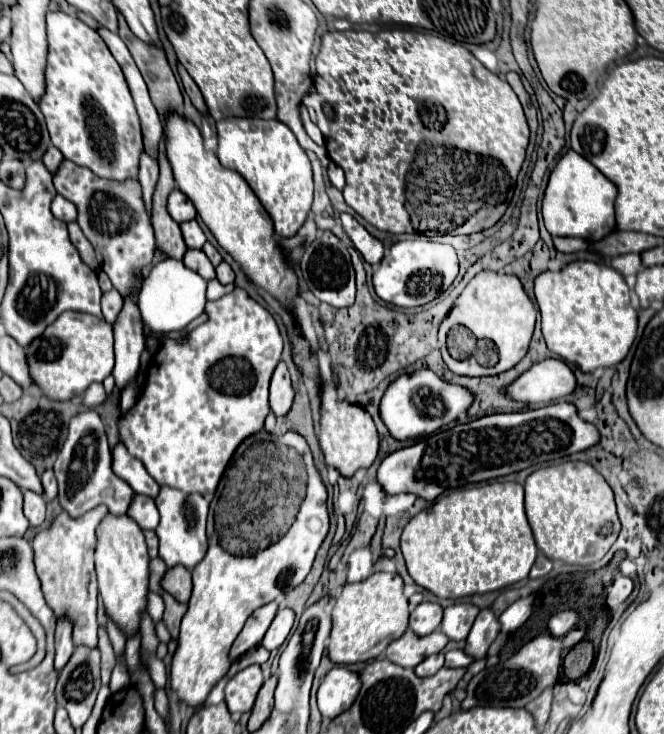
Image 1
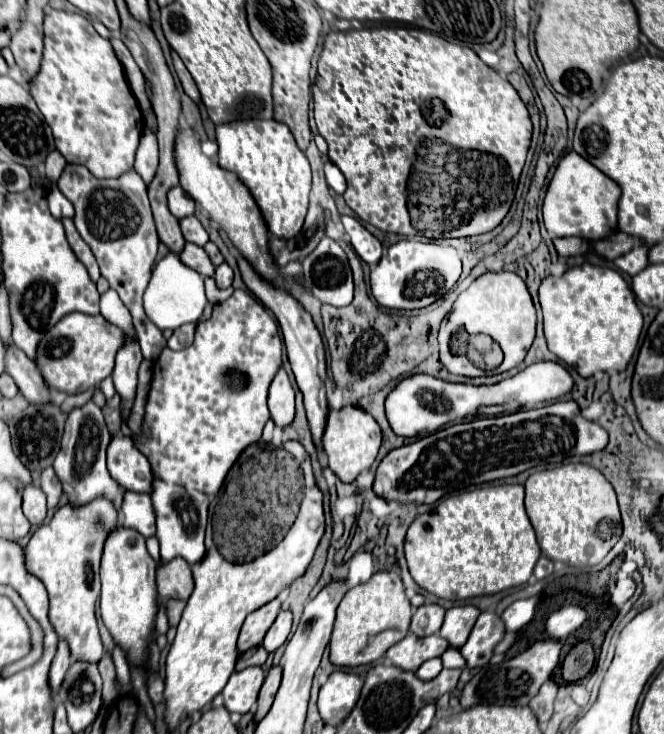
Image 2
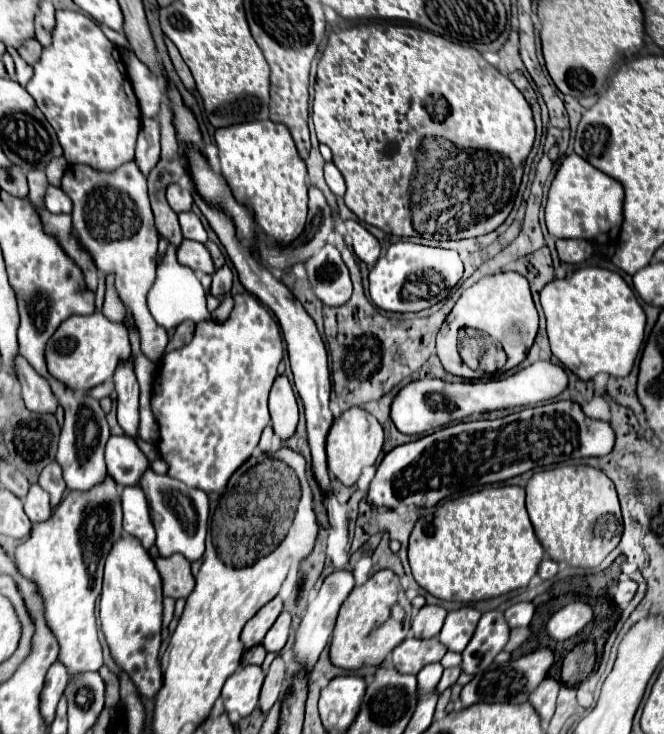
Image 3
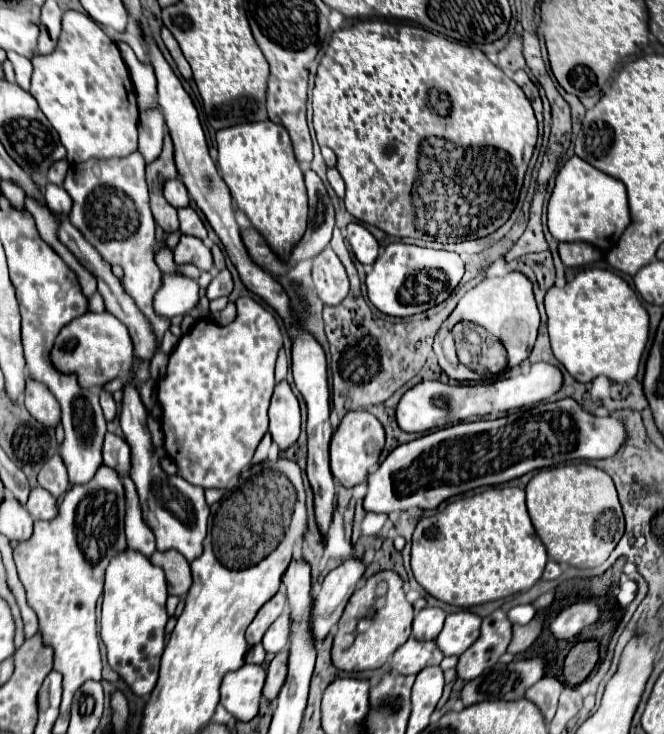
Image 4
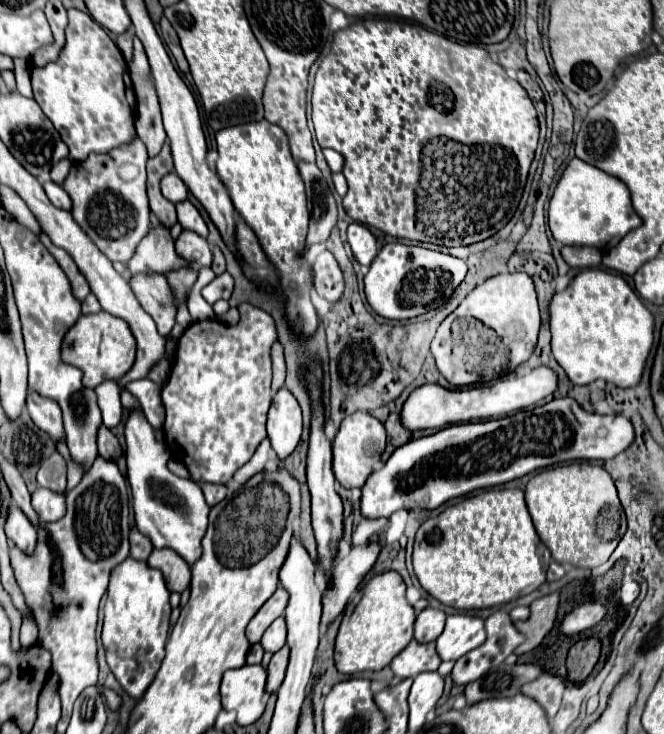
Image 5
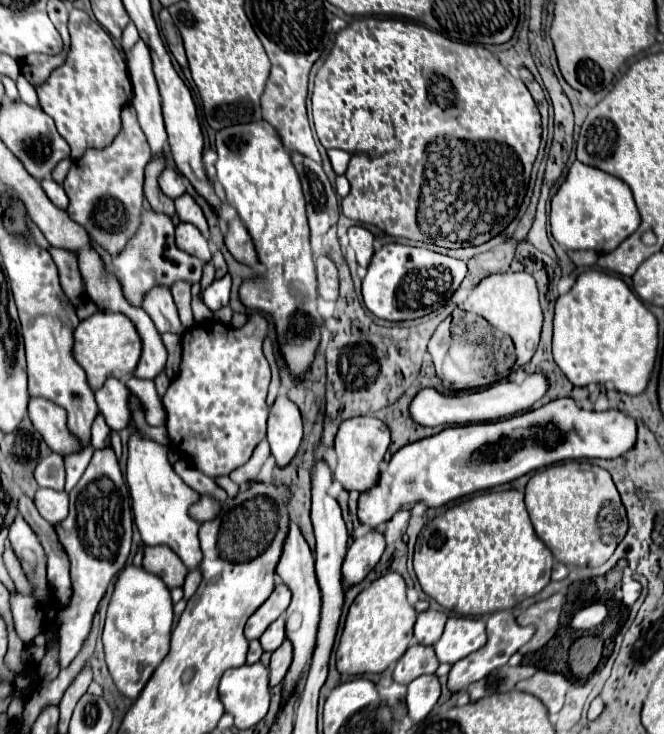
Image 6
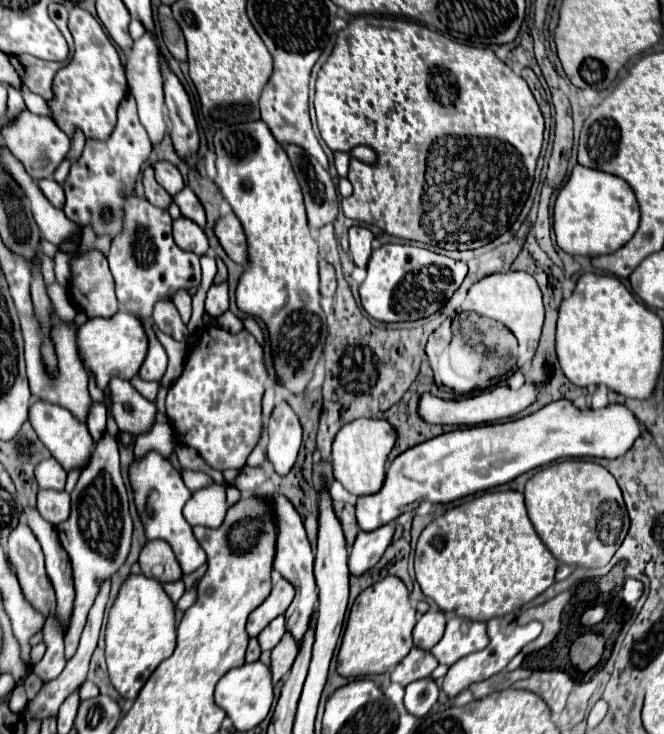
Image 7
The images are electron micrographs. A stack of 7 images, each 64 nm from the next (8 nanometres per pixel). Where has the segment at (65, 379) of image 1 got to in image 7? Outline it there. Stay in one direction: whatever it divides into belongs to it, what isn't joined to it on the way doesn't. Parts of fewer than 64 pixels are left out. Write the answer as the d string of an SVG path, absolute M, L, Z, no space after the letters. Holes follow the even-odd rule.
M116 312L112 318L90 318L78 328L76 342L84 368L94 374L96 386L100 390L104 390L112 378L130 380L132 376L136 376L148 348L140 320L128 312Z

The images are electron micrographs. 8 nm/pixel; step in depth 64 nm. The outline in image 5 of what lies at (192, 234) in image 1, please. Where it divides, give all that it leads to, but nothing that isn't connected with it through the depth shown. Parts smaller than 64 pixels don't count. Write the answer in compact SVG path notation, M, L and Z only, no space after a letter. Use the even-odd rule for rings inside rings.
M180 202L176 206L176 212L178 212L178 222L180 222L182 228L192 230L192 232L196 232L202 238L208 236L208 228L206 228L204 218L200 216L200 212L190 202Z

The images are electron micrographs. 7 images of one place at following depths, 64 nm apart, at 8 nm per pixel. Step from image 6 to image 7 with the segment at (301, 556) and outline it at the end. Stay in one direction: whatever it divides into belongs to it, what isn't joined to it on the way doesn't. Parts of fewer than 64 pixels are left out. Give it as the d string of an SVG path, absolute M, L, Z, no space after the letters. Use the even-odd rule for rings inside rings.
M272 494L272 502L274 502L274 512L276 512L276 518L280 520L280 540L276 542L276 560L274 560L274 568L294 586L296 590L296 596L292 600L292 604L288 606L286 610L286 630L294 636L296 644L300 646L308 628L310 628L310 622L312 622L312 616L316 614L316 604L318 604L318 590L316 590L316 580L314 580L314 554L312 554L312 548L310 548L310 542L306 538L306 532L304 532L304 526L302 526L302 520L300 516L294 512L292 504L288 502L288 498L284 496L276 496Z

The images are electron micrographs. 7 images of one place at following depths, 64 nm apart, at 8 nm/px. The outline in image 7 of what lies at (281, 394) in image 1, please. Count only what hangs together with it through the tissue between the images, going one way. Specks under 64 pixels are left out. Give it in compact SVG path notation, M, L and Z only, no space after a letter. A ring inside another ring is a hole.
M288 402L276 404L272 418L266 426L268 432L268 460L274 464L278 474L286 474L298 456L302 442L302 426Z

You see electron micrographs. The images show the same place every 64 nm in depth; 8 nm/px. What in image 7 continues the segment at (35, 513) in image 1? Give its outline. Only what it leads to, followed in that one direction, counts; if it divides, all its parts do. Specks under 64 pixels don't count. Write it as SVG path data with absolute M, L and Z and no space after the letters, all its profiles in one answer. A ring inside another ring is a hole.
M38 490L36 508L44 520L58 526L70 514L70 496L68 492L58 490Z

